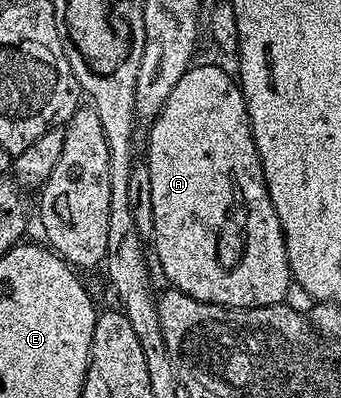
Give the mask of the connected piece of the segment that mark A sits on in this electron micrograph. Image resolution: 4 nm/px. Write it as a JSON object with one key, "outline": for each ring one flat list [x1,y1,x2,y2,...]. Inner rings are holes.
{"outline":[[190,66,188,71,179,77,179,85,171,89,171,97,163,105,156,119,152,120,149,131,149,160,147,166,151,173,151,202,155,208,155,229,151,240,151,251,157,254,161,262,161,271,170,279,172,286,178,291,187,293,192,299,204,303,217,303,220,307,271,307,285,298,291,282,285,234,279,225,279,217,275,213,275,205,271,205,269,190,265,184,265,174,257,146,253,140,253,130,249,128,249,114,245,104,245,94,240,86,221,67]]}

